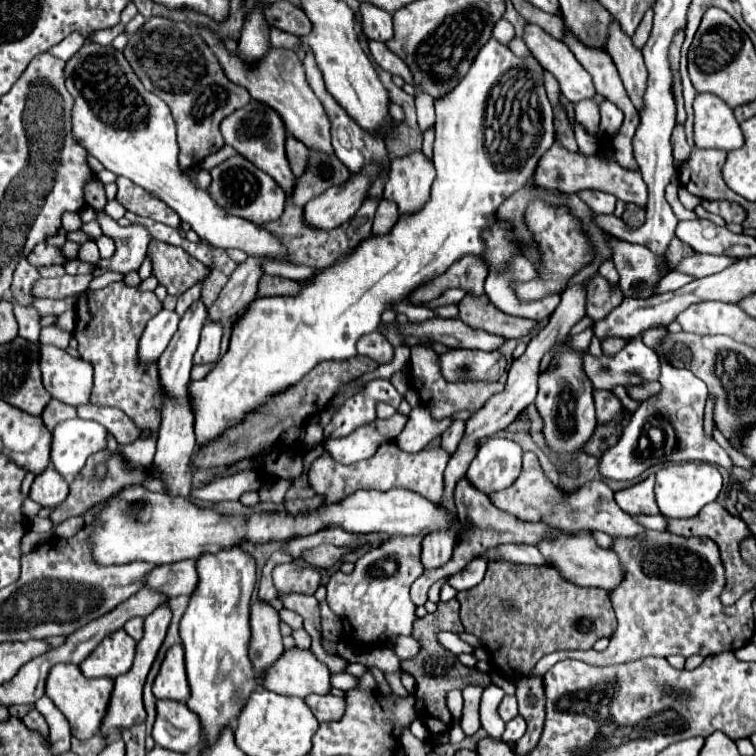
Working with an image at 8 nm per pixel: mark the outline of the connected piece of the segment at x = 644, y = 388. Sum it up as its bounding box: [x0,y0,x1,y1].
[627,383,661,401]

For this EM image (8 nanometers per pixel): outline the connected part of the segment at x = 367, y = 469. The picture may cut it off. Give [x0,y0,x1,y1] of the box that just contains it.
[309,441,445,503]

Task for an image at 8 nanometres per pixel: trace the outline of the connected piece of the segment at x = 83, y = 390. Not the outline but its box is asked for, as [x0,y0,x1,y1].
[39,343,93,405]

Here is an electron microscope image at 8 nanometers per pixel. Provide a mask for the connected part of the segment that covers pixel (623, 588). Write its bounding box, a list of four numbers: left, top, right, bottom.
[529,531,755,677]

